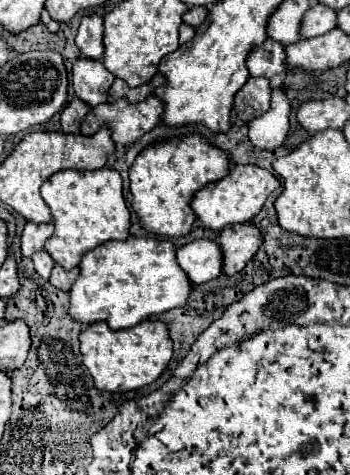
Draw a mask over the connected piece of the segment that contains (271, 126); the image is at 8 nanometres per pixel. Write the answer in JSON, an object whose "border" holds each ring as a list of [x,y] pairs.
{"border":[[[282,87],[272,89],[272,105],[266,115],[248,123],[248,137],[256,149],[274,151],[282,147],[290,131],[290,105]]]}

